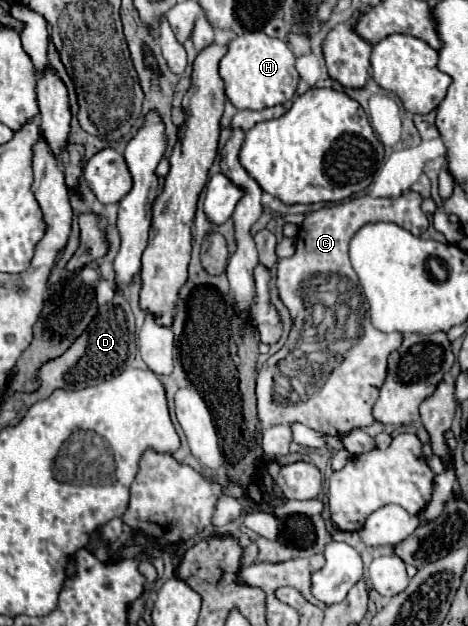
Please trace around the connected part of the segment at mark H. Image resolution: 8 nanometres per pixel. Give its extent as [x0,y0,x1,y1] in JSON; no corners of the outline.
[219,31,299,109]

